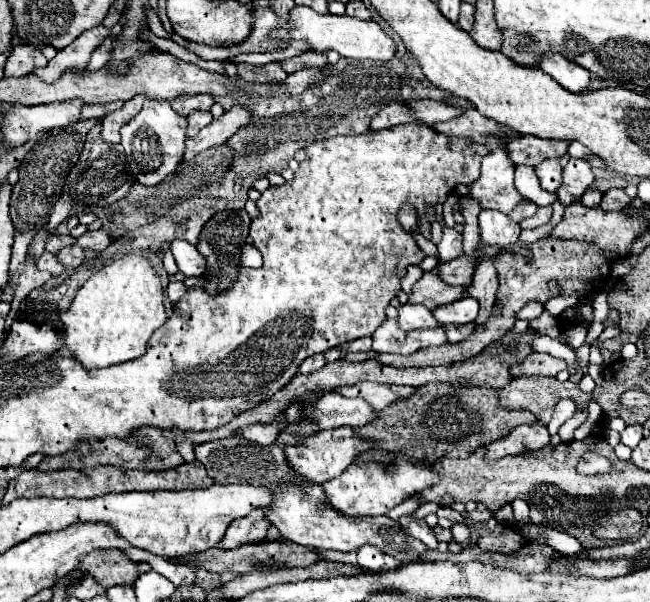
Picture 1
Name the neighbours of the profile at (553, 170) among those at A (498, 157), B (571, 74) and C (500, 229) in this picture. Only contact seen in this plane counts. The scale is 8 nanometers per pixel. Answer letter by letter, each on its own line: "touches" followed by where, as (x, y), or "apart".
A: apart
B: apart
C: apart

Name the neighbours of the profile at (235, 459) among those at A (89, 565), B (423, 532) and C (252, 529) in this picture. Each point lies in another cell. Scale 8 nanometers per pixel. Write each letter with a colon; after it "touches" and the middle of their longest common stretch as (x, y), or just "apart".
A: apart
B: touches (411, 535)
C: touches (268, 518)

